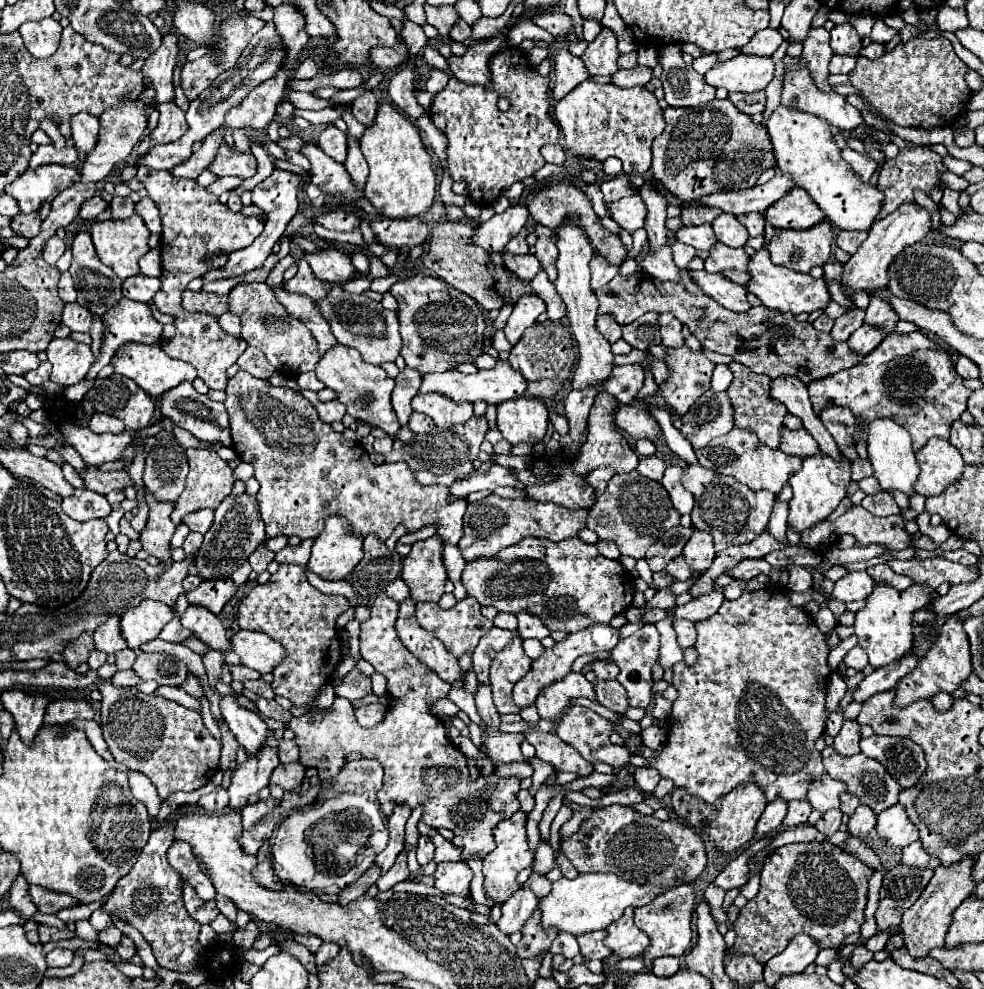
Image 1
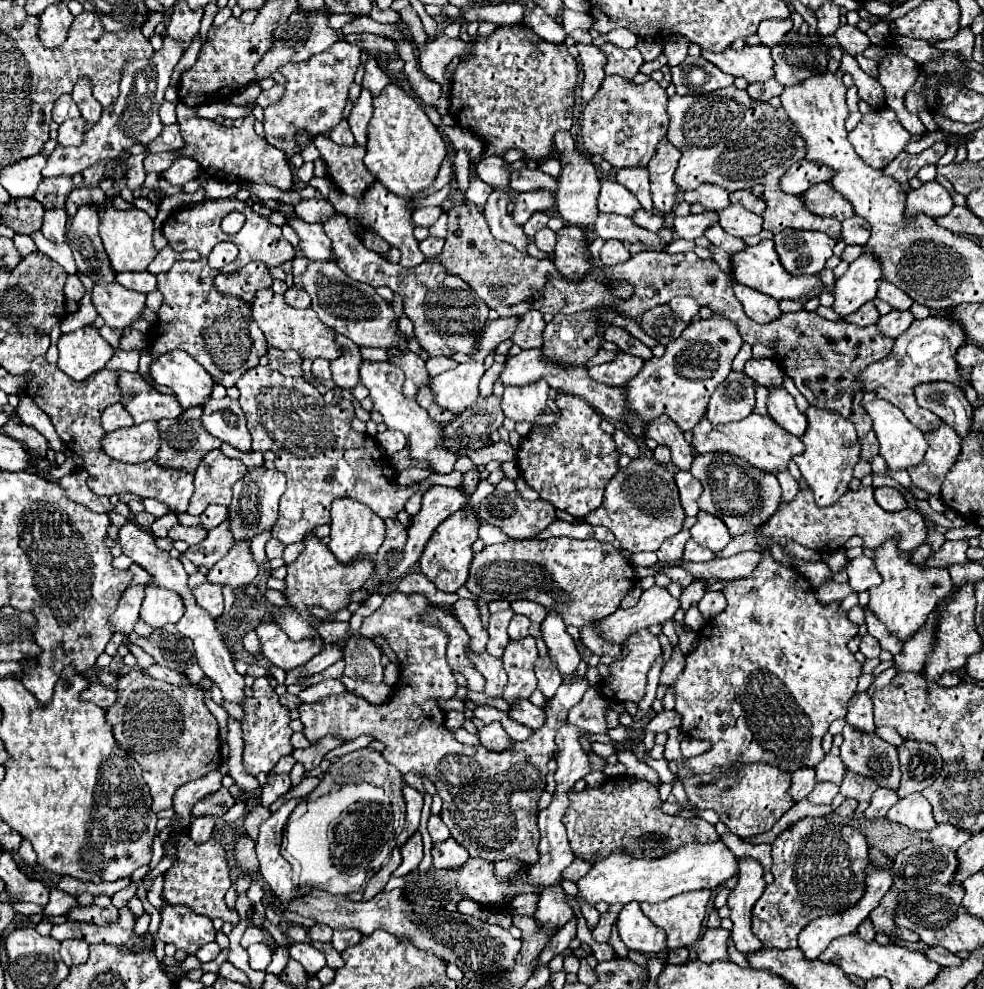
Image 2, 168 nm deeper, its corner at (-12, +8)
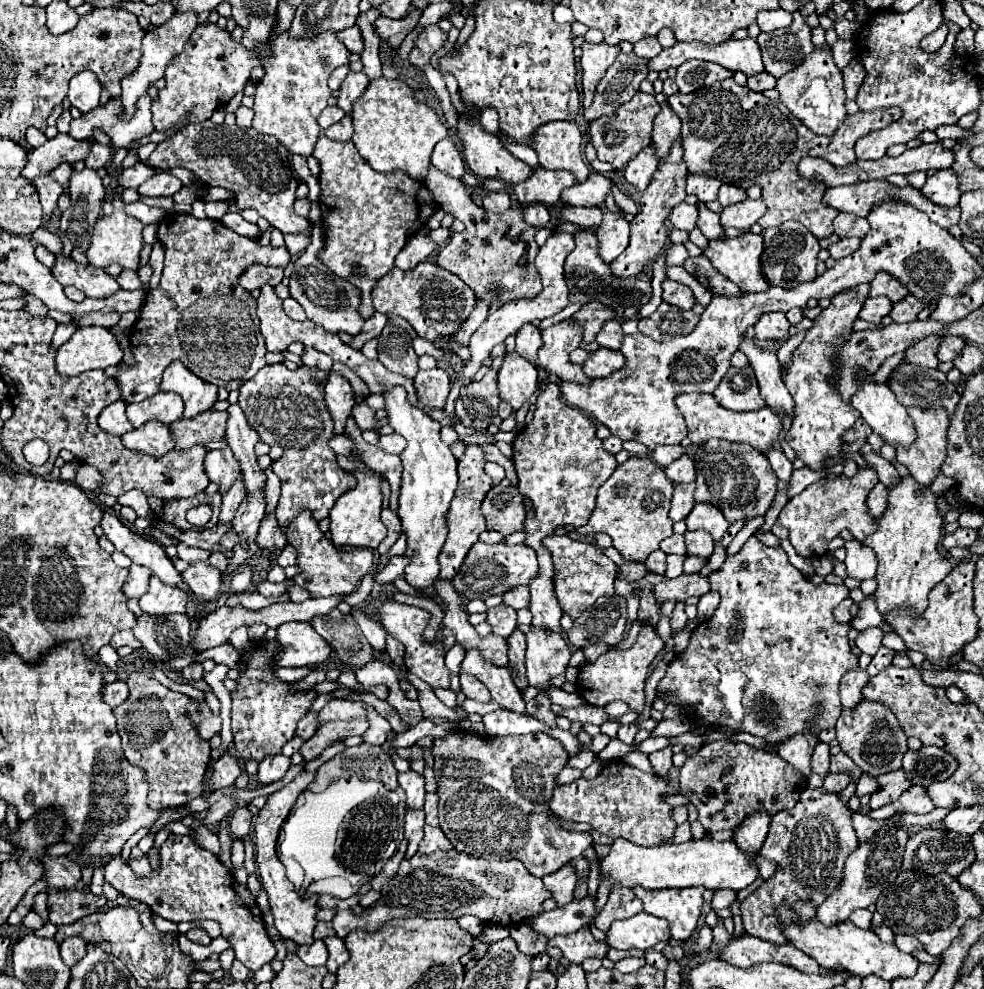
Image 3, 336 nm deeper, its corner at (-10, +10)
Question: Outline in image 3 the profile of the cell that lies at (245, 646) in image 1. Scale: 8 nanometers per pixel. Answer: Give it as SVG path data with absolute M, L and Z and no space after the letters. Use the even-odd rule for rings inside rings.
M286 622L276 628L276 642L282 646L274 660L278 666L316 666L330 656L328 642L310 622Z

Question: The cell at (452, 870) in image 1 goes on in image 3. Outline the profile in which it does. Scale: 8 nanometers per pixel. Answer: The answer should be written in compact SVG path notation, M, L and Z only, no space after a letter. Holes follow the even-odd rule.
M424 826L424 838L420 842L420 850L422 854L434 854L434 852L450 852L454 850L452 842L444 836L444 832L440 828L432 828L432 826Z

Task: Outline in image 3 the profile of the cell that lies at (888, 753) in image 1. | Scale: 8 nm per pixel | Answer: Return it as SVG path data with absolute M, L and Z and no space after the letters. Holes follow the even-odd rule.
M922 746L904 754L904 774L916 786L930 786L936 780L948 780L956 772L956 760L938 746Z

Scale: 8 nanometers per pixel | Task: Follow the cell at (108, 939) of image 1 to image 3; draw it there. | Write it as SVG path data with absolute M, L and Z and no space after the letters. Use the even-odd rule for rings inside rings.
M52 890L48 892L48 910L50 910L50 922L56 926L72 924L84 916L90 916L106 906L104 896L84 894L80 890Z

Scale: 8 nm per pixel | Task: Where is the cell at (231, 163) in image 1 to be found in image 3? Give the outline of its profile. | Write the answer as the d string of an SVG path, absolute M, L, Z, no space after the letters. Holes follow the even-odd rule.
M212 120L186 124L172 138L158 142L146 164L154 168L180 166L194 172L208 186L234 190L240 208L256 208L262 218L284 234L304 232L310 228L310 220L296 216L292 208L298 180L294 178L286 148L282 148L278 140L272 140L272 136L262 136L254 128L230 128L226 124L218 126Z

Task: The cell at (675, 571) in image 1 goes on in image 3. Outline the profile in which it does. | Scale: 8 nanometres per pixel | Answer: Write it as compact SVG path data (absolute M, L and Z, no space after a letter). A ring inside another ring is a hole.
M686 532L684 534L686 538L686 550L690 556L700 556L700 558L710 558L712 550L714 550L714 540L708 532Z

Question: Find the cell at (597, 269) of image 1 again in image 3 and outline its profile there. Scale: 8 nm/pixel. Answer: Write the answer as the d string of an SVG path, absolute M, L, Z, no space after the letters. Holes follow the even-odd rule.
M602 206L602 212L604 212L604 220L596 230L598 252L602 260L612 262L618 254L624 252L628 244L630 224L624 218L618 218L616 214L612 214L606 206Z

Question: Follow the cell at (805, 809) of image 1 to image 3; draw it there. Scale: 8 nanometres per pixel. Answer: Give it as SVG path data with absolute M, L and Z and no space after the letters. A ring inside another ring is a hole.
M840 772L840 774L828 774L828 776L824 778L822 790L824 790L824 792L830 792L830 794L838 794L842 788L848 786L848 782L850 782L850 778L848 778L848 774L844 774L844 772Z

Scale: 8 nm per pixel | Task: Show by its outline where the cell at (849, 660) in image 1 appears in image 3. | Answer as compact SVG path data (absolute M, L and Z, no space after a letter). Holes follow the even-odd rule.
M866 628L858 634L856 646L868 656L876 656L876 652L880 648L880 642L882 642L882 636L884 636L884 632L880 628Z

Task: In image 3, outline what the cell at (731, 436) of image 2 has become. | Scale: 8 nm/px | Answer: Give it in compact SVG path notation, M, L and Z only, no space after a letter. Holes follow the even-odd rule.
M680 394L676 400L678 410L682 412L688 424L688 438L694 446L702 446L710 438L722 438L730 442L746 442L758 452L766 454L770 450L780 450L780 432L782 420L770 412L770 408L754 410L754 412L730 412L722 408L712 394Z

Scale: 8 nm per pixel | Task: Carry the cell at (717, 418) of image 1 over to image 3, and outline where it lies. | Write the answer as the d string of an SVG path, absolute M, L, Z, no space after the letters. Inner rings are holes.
M732 366L714 390L714 398L722 408L734 412L750 412L764 408L752 368Z

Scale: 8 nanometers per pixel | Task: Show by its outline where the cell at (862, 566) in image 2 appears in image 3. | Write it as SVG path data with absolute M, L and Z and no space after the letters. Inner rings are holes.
M850 540L846 542L846 572L850 578L856 578L856 580L868 580L868 578L874 578L876 574L876 568L878 568L878 562L876 562L876 556L870 548L866 548L862 542L858 540Z

